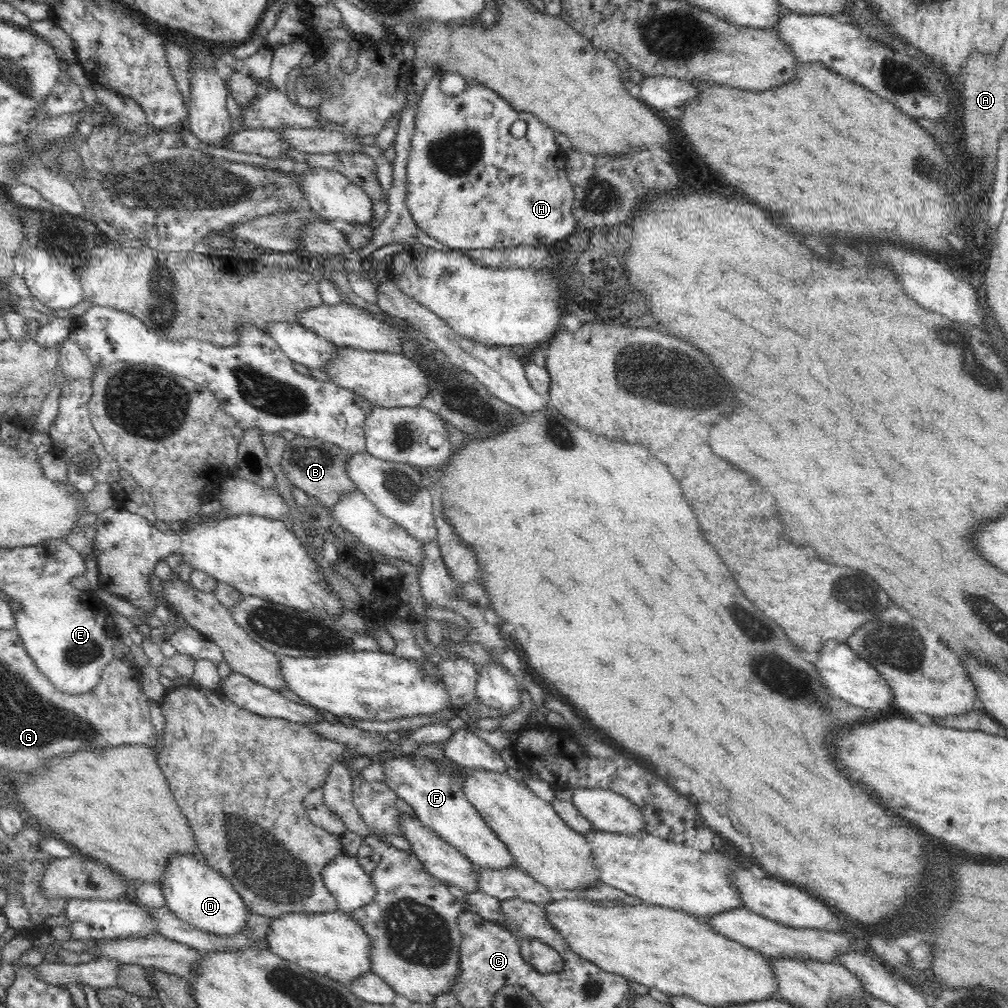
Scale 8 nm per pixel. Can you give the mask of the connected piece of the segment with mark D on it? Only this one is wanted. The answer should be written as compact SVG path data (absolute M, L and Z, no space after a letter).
M175 854L167 862L166 872L160 880L165 905L180 918L204 932L215 935L234 935L242 932L250 910L244 900L217 870L200 857L188 854Z

